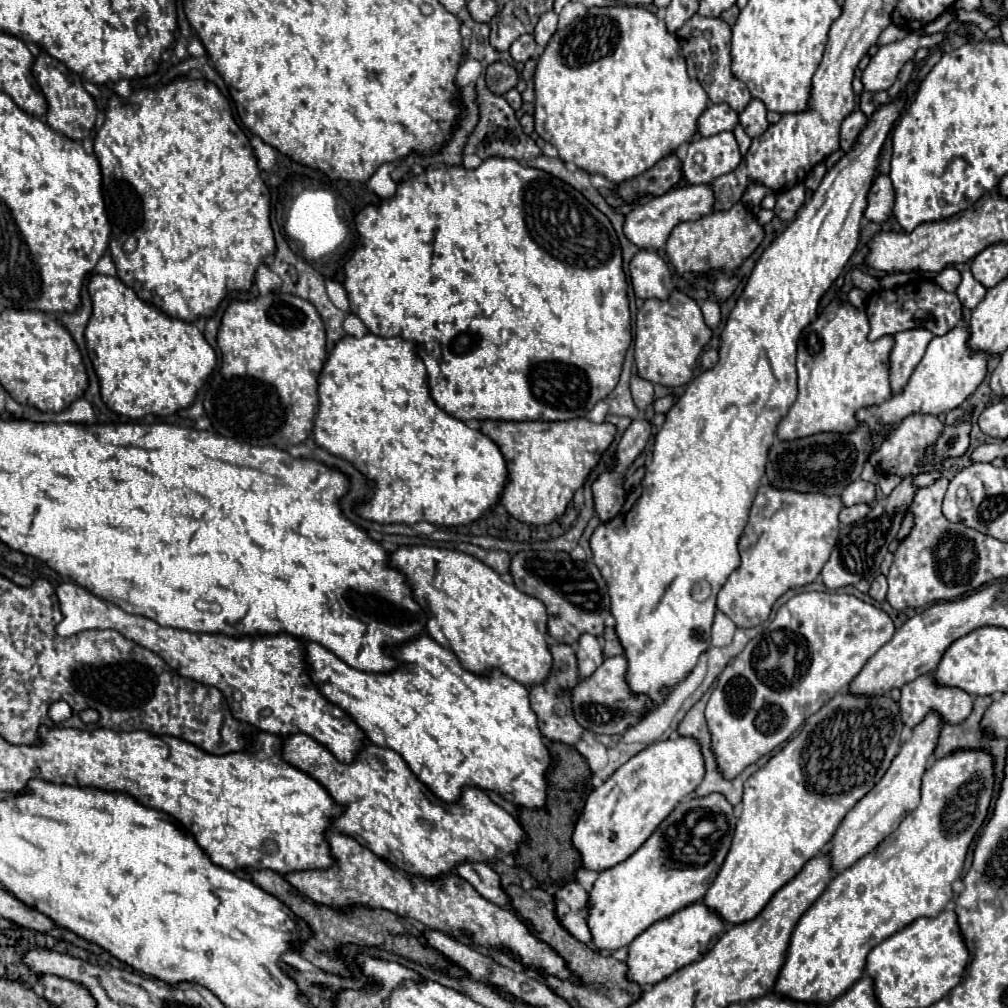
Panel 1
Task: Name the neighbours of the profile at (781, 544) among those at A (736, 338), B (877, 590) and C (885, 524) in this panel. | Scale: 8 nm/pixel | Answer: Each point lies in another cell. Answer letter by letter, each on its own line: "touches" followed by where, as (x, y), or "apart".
A: touches (738, 547)
B: apart
C: touches (830, 551)

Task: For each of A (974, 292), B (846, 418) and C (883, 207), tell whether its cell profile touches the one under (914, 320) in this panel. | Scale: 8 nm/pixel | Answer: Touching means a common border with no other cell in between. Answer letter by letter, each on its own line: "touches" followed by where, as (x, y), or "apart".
A: touches (958, 299)
B: touches (869, 330)
C: apart

